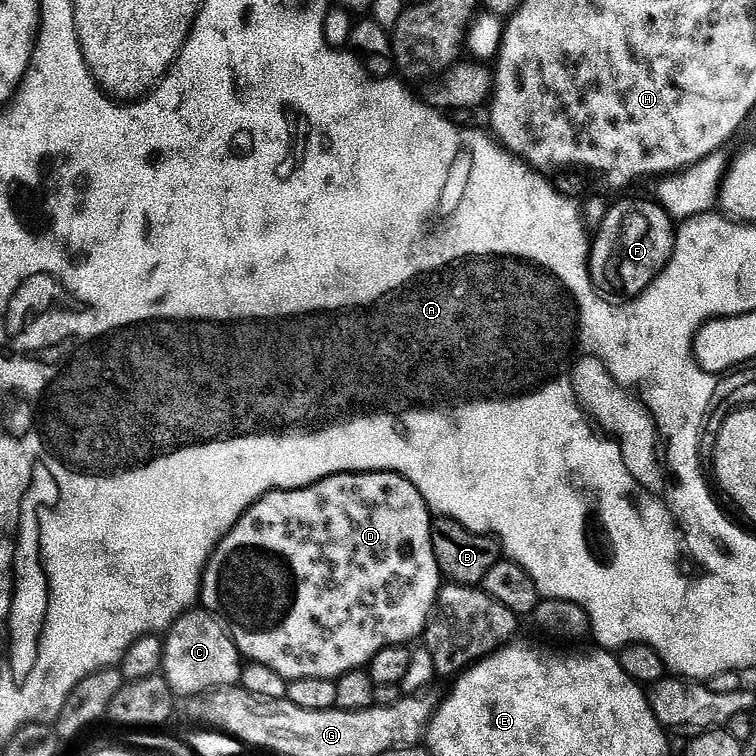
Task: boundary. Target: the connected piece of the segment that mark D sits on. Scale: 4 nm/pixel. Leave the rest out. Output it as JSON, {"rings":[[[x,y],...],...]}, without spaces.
{"rings":[[[343,472],[337,476],[327,476],[326,479],[320,480],[317,484],[311,484],[305,488],[285,488],[268,492],[245,512],[240,521],[221,538],[220,544],[213,550],[212,557],[208,560],[207,566],[204,567],[204,577],[200,579],[199,603],[202,605],[203,611],[209,612],[211,616],[216,617],[224,625],[226,631],[228,631],[229,638],[236,643],[236,648],[240,651],[240,655],[245,661],[261,664],[262,666],[270,666],[270,670],[278,670],[278,674],[282,674],[287,681],[297,680],[298,678],[326,678],[327,680],[335,681],[347,672],[353,672],[359,668],[367,669],[369,662],[374,658],[374,654],[378,654],[378,650],[408,646],[413,643],[411,640],[415,636],[416,639],[423,637],[424,629],[428,627],[428,621],[432,619],[432,613],[436,606],[436,596],[440,593],[442,587],[440,567],[434,558],[434,546],[432,545],[433,519],[433,513],[430,511],[428,503],[422,498],[420,491],[397,472]]]}

